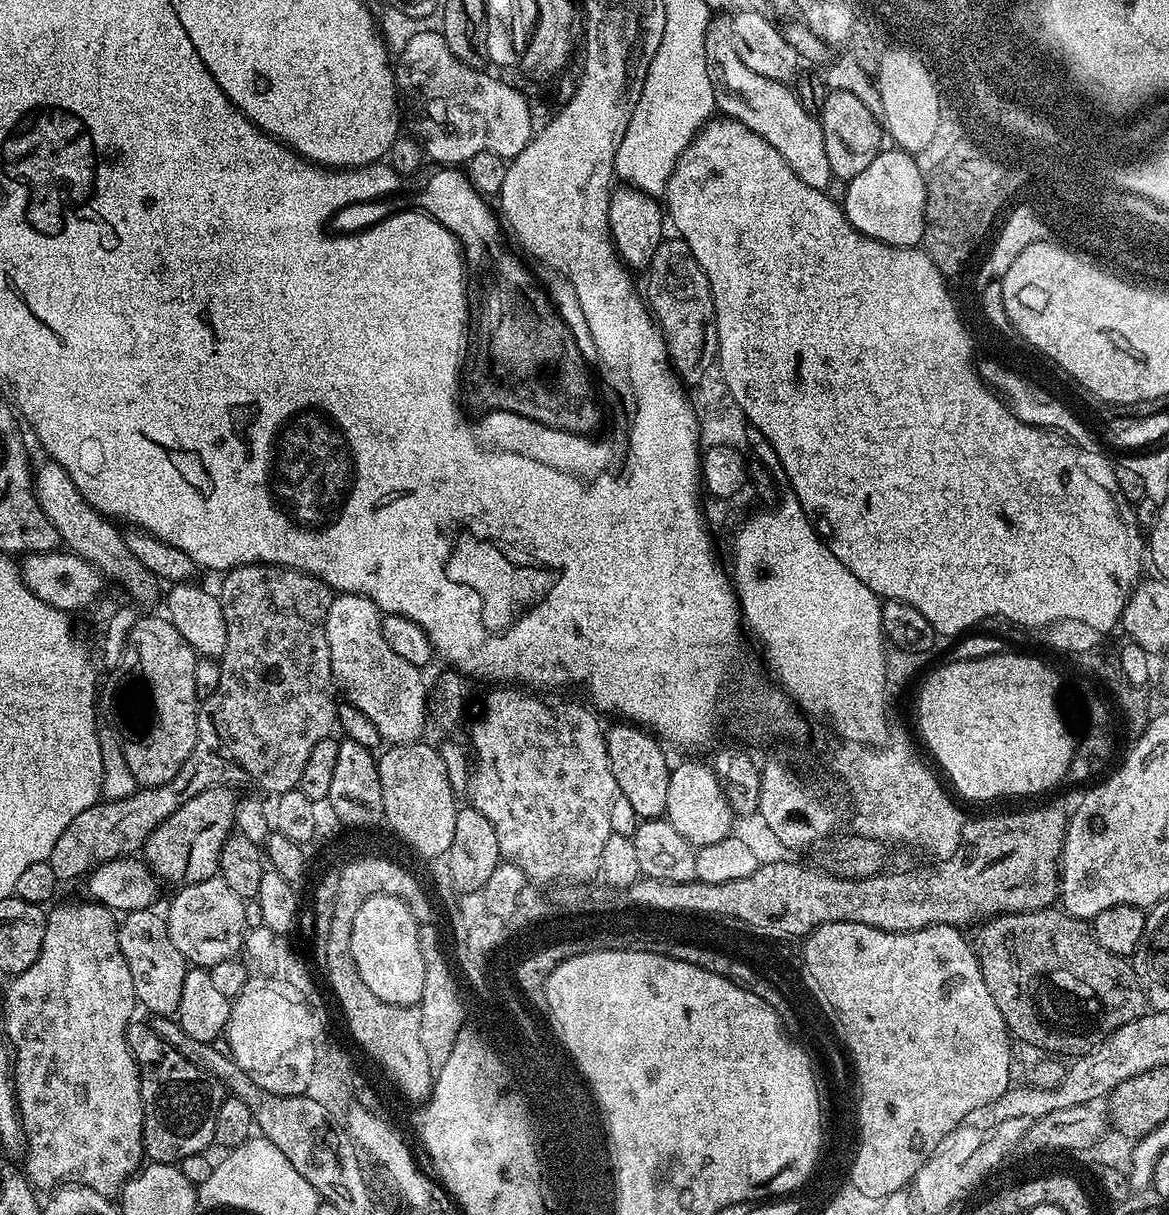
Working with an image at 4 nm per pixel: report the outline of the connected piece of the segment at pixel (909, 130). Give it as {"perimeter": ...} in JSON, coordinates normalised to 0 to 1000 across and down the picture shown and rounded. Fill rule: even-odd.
{"perimeter":[[[763,43],[760,49],[751,49],[750,57],[748,67],[758,91],[758,109],[764,112],[766,121],[781,127],[787,125],[800,108],[802,99],[801,77],[797,69],[794,69],[794,59],[790,59],[777,43]]]}

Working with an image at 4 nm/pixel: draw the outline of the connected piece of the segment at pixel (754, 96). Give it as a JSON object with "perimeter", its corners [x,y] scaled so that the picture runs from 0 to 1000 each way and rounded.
{"perimeter":[[[621,10],[612,11],[605,20],[604,48],[613,90],[622,98],[635,100],[635,104],[655,114],[655,117],[659,117],[659,120],[672,130],[679,143],[683,143],[689,153],[708,156],[713,146],[710,140],[710,130],[707,130],[707,114],[701,98],[691,92],[673,68],[655,64],[636,53],[628,32],[628,16],[623,12]]]}

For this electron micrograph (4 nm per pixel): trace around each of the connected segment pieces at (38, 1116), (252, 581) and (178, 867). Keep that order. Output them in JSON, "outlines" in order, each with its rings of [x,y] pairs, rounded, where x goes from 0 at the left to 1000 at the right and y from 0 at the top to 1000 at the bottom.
{"outlines":[[[[81,742],[74,743],[65,744],[62,747],[48,747],[40,751],[38,780],[33,785],[29,795],[23,797],[17,803],[9,804],[10,811],[3,816],[3,843],[7,845],[5,853],[12,870],[13,900],[20,932],[20,944],[24,947],[21,951],[21,958],[19,957],[23,970],[32,979],[44,979],[56,973],[72,974],[77,979],[84,979],[84,983],[96,986],[105,978],[110,968],[116,967],[124,954],[123,908],[120,900],[120,881],[109,860],[109,844],[114,842],[115,836],[113,835],[118,833],[118,824],[115,818],[115,805],[111,805],[111,795],[108,795],[108,788],[99,771],[101,757],[97,748]]],[[[209,464],[198,468],[191,477],[186,490],[195,524],[192,539],[187,541],[190,561],[186,561],[186,568],[170,580],[168,609],[188,627],[197,626],[200,617],[200,626],[209,626],[217,637],[222,637],[218,646],[222,651],[249,652],[256,646],[258,634],[262,634],[265,617],[269,617],[274,609],[283,607],[284,599],[286,602],[289,596],[289,570],[284,559],[282,532],[277,518],[286,488],[270,474],[253,467],[242,467],[240,464]]],[[[195,647],[176,649],[163,657],[163,660],[152,663],[152,667],[149,667],[142,677],[130,684],[123,694],[121,705],[138,725],[145,724],[150,729],[157,729],[179,724],[187,719],[191,695],[200,685],[200,658],[198,651],[199,649]]]]}

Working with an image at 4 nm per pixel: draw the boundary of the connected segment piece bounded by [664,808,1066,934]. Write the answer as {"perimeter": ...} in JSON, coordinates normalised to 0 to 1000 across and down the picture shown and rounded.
{"perimeter":[[[883,665],[880,668],[859,668],[856,672],[839,671],[834,677],[833,688],[830,695],[825,696],[825,700],[821,704],[815,705],[814,708],[810,709],[807,712],[808,718],[802,719],[801,728],[804,730],[804,735],[802,737],[797,737],[797,721],[794,718],[760,718],[757,721],[745,719],[741,723],[728,724],[727,723],[720,723],[711,716],[697,718],[695,714],[687,714],[684,711],[677,711],[677,707],[672,706],[669,709],[652,711],[648,716],[645,716],[645,719],[642,719],[642,723],[631,723],[629,726],[605,728],[597,723],[583,726],[583,728],[580,726],[571,726],[570,734],[573,733],[573,737],[568,736],[568,739],[570,739],[568,747],[595,749],[595,751],[623,751],[623,754],[636,754],[636,757],[647,760],[648,762],[660,765],[660,767],[665,766],[666,769],[670,769],[671,767],[688,767],[688,765],[693,764],[695,760],[701,760],[703,757],[713,756],[737,757],[741,762],[748,762],[751,765],[758,765],[759,767],[781,767],[786,764],[795,764],[796,760],[825,762],[825,760],[832,760],[831,761],[834,761],[843,756],[859,754],[862,751],[884,751],[885,749],[899,747],[904,743],[907,736],[907,704],[910,699],[911,681],[911,672],[907,672],[900,665]]]}

